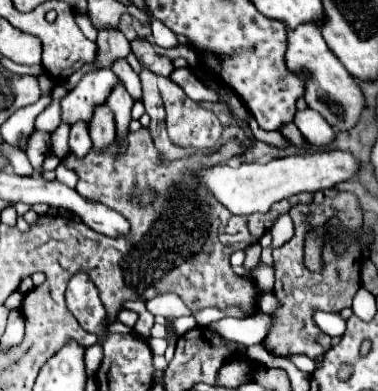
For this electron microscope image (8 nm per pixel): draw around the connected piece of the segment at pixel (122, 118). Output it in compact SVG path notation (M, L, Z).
M119 81L119 85L115 85L115 89L111 91L111 97L107 97L105 101L109 105L109 109L115 113L115 123L117 123L117 133L123 141L123 137L129 133L127 125L131 121L131 107L133 107L133 99L127 93L125 85Z

